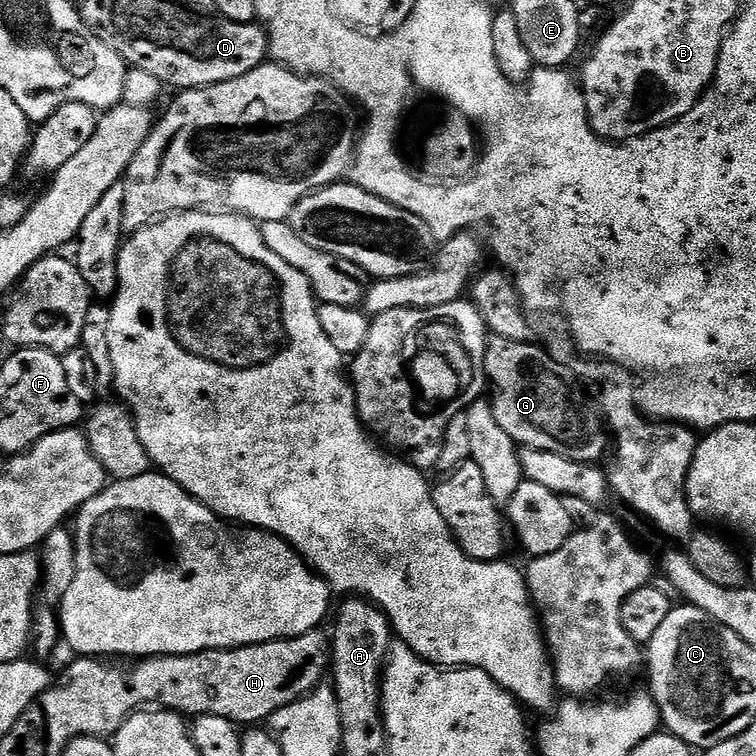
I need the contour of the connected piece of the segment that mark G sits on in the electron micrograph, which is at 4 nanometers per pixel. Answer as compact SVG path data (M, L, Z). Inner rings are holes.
M501 336L489 339L484 366L491 387L492 384L496 387L496 400L491 401L494 418L517 445L550 454L562 454L562 458L570 458L574 462L600 462L604 451L607 448L609 451L610 436L606 431L605 421L594 411L589 397L582 391L580 381L569 368L554 362L552 355L539 344L507 340Z

